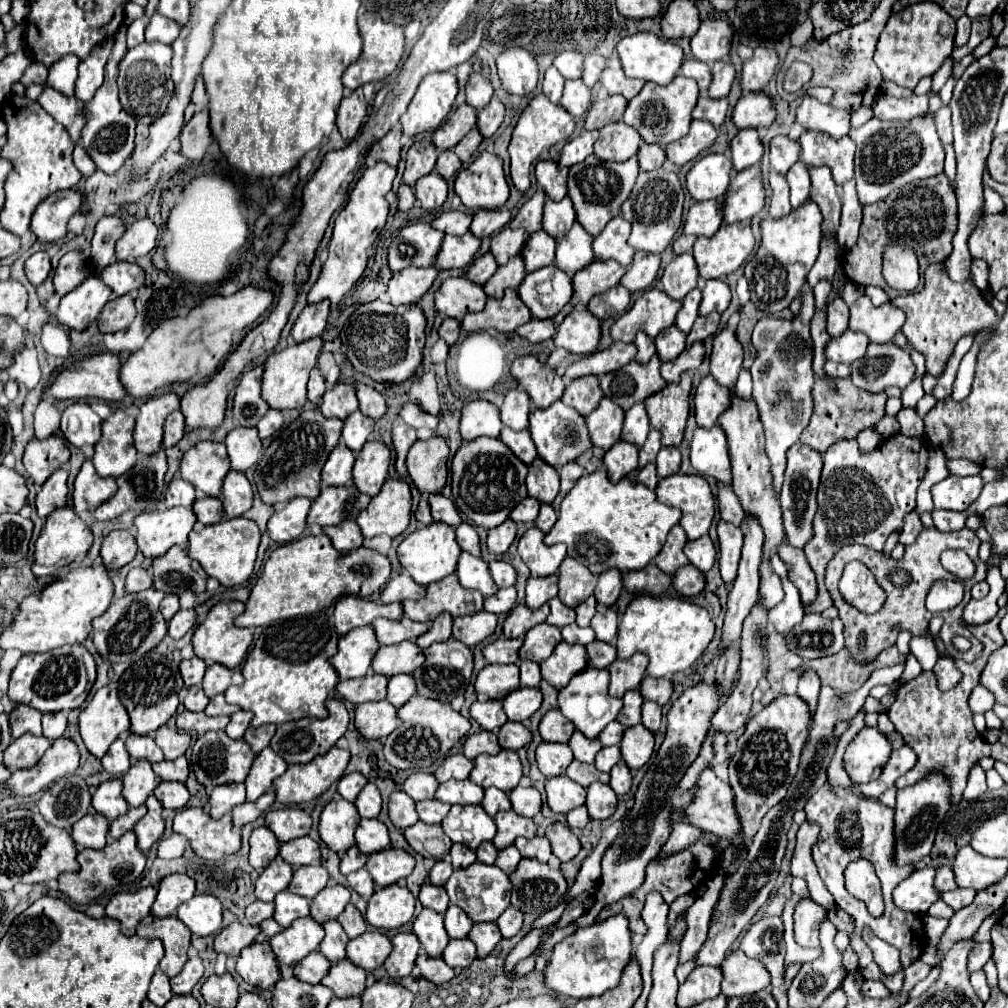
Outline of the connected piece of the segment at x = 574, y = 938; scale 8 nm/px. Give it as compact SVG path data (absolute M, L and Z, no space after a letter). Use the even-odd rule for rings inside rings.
M624 914L610 916L606 922L596 922L586 928L578 928L572 936L564 938L554 946L548 958L548 966L544 968L544 986L558 996L564 998L592 998L600 996L606 990L610 990L614 984L618 984L620 974L624 966L632 958L630 948L630 930L628 930L628 918ZM584 982L596 992L584 992Z

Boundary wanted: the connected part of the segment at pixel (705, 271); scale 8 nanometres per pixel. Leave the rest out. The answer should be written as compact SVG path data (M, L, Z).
M722 224L712 238L698 238L694 260L700 278L714 280L736 272L754 248L750 224Z

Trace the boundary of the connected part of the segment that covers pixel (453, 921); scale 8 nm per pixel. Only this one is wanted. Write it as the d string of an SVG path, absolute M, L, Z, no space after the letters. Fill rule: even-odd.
M450 906L446 910L444 926L446 926L450 938L466 938L468 932L470 932L470 928L472 928L472 924L474 922L458 906Z

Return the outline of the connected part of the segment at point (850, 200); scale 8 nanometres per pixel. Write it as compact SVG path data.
M854 180L842 184L842 220L840 220L836 238L838 238L840 248L844 248L844 250L848 250L850 246L856 244L858 228L862 222L862 206L858 202L854 184L856 184Z

